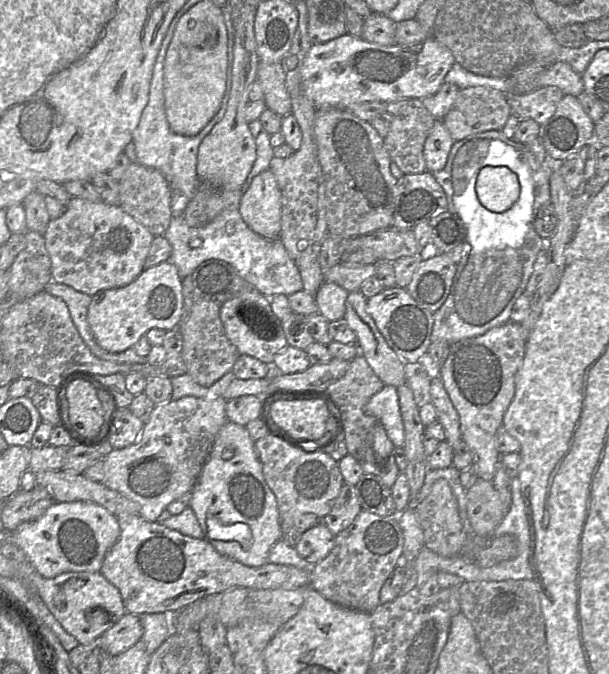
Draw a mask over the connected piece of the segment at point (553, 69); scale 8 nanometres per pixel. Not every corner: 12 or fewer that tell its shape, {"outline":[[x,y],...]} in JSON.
{"outline":[[557,61],[535,78],[535,88],[558,87],[564,95],[584,91],[582,76]]}

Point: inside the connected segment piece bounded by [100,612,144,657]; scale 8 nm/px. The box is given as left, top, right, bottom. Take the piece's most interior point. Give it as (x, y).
(128, 630)

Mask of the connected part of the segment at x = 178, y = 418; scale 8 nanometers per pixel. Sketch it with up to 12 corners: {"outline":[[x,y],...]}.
{"outline":[[223,397],[155,405],[133,444],[108,449],[101,483],[157,521],[191,493]]}

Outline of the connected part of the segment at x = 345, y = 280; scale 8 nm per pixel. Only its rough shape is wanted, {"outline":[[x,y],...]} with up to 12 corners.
{"outline":[[345,265],[323,272],[323,281],[347,292],[358,291],[375,265]]}

